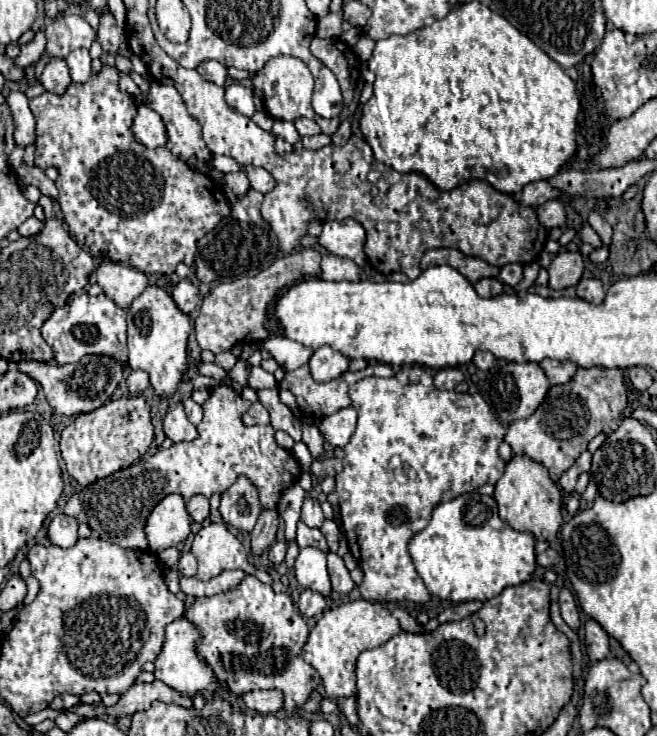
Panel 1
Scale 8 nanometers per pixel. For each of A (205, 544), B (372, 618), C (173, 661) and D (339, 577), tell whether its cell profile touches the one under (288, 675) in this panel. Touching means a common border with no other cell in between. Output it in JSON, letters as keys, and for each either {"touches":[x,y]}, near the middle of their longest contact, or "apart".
{"A":{"touches":[259,579]},"B":{"touches":[308,661]},"C":{"touches":[196,651]},"D":"apart"}

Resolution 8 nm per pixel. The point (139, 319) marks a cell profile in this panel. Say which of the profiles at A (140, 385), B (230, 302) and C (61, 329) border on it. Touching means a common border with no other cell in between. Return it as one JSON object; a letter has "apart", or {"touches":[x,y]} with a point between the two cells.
{"A":{"touches":[147,373]},"B":{"touches":[192,327]},"C":{"touches":[126,338]}}

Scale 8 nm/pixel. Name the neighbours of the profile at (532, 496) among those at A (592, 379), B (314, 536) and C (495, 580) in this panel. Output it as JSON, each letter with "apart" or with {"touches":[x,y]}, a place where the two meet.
{"A":{"touches":[539,463]},"B":"apart","C":{"touches":[509,523]}}

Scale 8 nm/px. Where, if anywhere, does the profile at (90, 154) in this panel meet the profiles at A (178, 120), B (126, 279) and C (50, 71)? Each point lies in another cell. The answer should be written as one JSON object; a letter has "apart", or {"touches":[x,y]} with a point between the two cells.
{"A":{"touches":[173,154]},"B":{"touches":[123,264]},"C":{"touches":[59,93]}}

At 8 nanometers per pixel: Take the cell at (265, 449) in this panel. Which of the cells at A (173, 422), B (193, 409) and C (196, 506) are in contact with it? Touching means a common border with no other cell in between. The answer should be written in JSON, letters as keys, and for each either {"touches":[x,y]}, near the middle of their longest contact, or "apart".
{"A":{"touches":[188,441]},"B":{"touches":[202,416]},"C":{"touches":[199,494]}}

